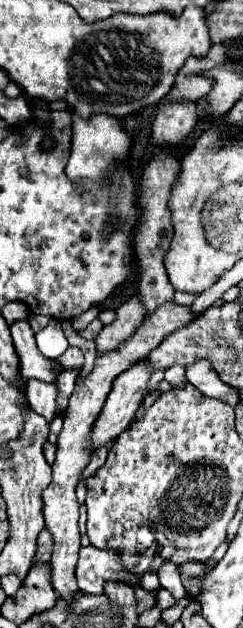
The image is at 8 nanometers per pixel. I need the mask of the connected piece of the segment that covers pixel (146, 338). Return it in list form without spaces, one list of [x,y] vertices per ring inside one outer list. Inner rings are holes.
[[[166,303],[160,305],[154,313],[146,315],[142,325],[130,335],[118,349],[98,355],[92,371],[84,377],[84,381],[76,381],[76,389],[70,397],[70,407],[64,415],[64,429],[58,437],[58,451],[56,451],[56,461],[52,465],[52,483],[42,491],[42,515],[46,521],[46,529],[50,531],[54,539],[54,551],[50,559],[50,583],[54,585],[56,599],[64,599],[66,605],[72,605],[74,595],[80,593],[76,581],[74,581],[74,569],[78,561],[78,551],[80,551],[80,531],[78,531],[78,501],[76,501],[76,485],[80,479],[82,469],[88,465],[92,451],[88,447],[90,441],[90,431],[92,425],[112,389],[112,381],[130,365],[136,361],[142,361],[150,349],[154,349],[160,341],[164,341],[172,331],[180,329],[182,325],[188,325],[192,321],[192,313],[188,307],[180,307],[176,303]]]

